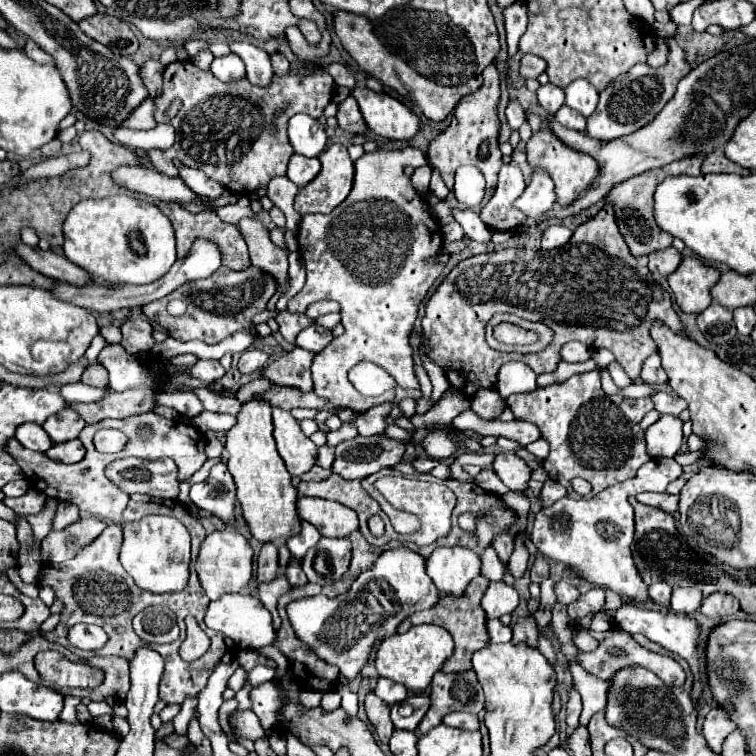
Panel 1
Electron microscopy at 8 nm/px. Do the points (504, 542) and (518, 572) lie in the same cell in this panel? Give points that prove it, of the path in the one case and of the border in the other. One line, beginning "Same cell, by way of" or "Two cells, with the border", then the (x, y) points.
Two cells, with the border (507, 565), (510, 556), (514, 551), (515, 536)

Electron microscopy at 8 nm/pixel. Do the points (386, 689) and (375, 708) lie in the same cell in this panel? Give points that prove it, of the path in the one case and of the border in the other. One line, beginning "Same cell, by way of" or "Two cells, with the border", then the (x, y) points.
Two cells, with the border (374, 691), (382, 700), (384, 700), (384, 702), (386, 702), (386, 704), (389, 704), (391, 707)

